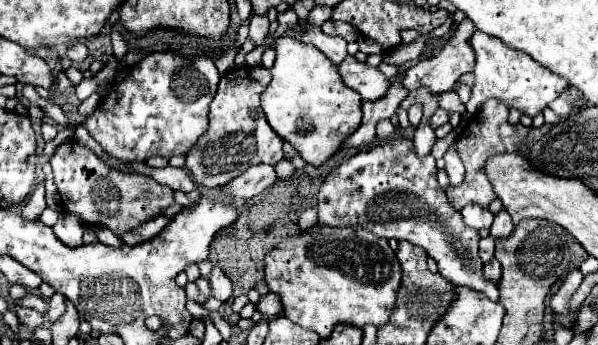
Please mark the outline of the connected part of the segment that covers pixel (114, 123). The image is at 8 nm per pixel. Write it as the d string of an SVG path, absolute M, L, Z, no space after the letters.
M153 53L123 81L109 87L99 107L81 123L105 153L121 161L147 161L149 157L187 155L207 131L207 109L215 97L219 71L205 55L185 57L181 53Z

